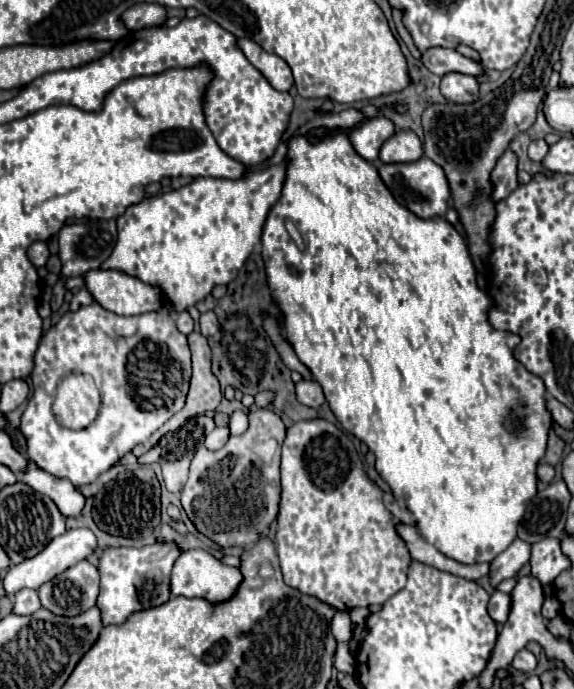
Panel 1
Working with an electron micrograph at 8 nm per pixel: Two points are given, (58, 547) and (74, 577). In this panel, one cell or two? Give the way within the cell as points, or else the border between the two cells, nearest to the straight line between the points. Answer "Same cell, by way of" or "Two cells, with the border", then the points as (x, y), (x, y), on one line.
Two cells, with the border (37, 590), (45, 582), (53, 580), (53, 578), (62, 574), (65, 570), (72, 568), (84, 559), (88, 559)

